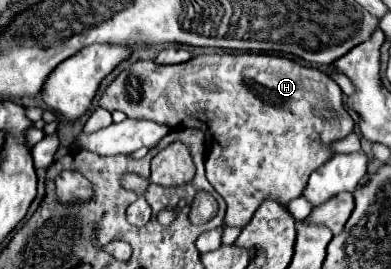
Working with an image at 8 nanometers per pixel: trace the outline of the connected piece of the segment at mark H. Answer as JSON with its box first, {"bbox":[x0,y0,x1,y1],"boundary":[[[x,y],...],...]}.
{"bbox":[99,54,355,228],"boundary":[[[201,54],[197,58],[191,58],[189,62],[185,64],[177,64],[177,66],[159,66],[151,60],[137,60],[137,62],[129,62],[129,66],[109,84],[109,88],[105,90],[105,94],[101,96],[99,100],[99,106],[113,112],[113,110],[121,110],[125,112],[129,118],[135,118],[135,120],[151,120],[151,122],[157,122],[157,124],[163,124],[171,130],[177,130],[177,128],[199,128],[205,132],[206,148],[210,148],[205,161],[206,177],[215,190],[225,198],[227,202],[227,216],[225,216],[225,226],[235,226],[235,228],[243,228],[247,226],[247,222],[251,222],[251,218],[255,216],[255,210],[263,204],[263,200],[273,200],[281,206],[287,206],[291,200],[299,198],[301,192],[305,190],[305,184],[311,176],[313,170],[317,170],[319,166],[323,166],[323,162],[331,160],[333,158],[333,150],[331,150],[331,144],[337,142],[337,140],[343,140],[347,138],[347,134],[353,132],[353,126],[355,122],[351,122],[351,116],[347,114],[345,106],[343,106],[343,92],[341,88],[335,84],[333,78],[329,78],[327,74],[323,74],[321,70],[315,70],[315,68],[305,68],[289,58],[281,58],[281,56],[269,56],[269,54]]]}

